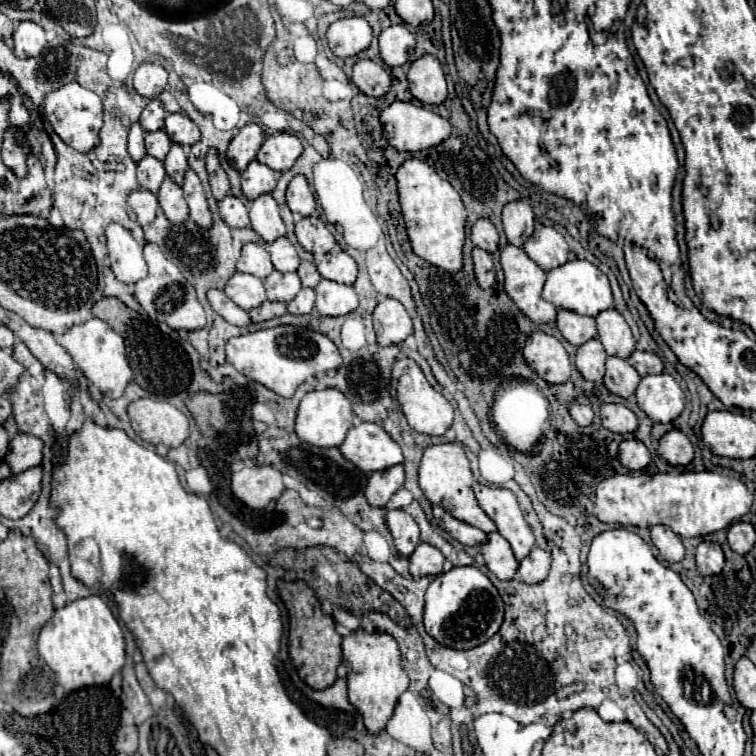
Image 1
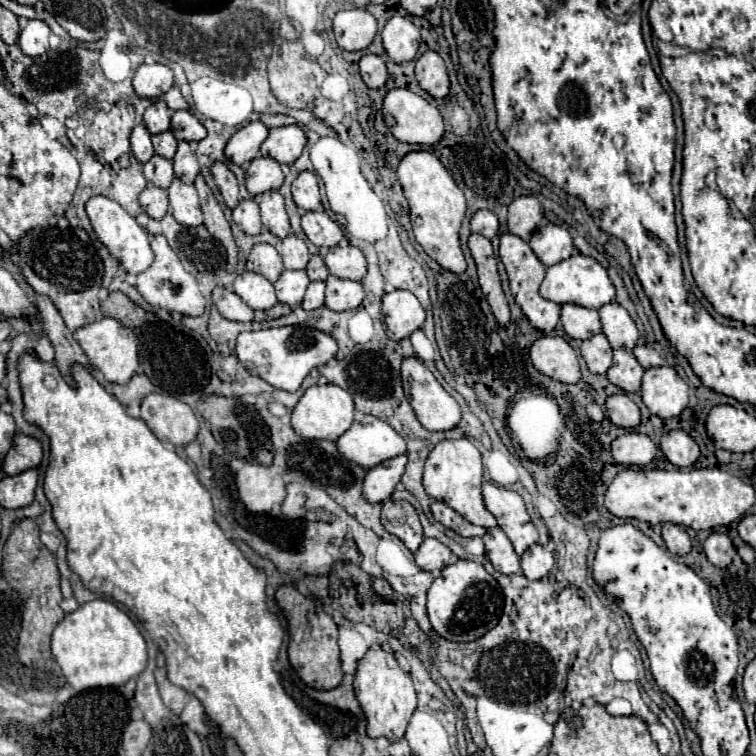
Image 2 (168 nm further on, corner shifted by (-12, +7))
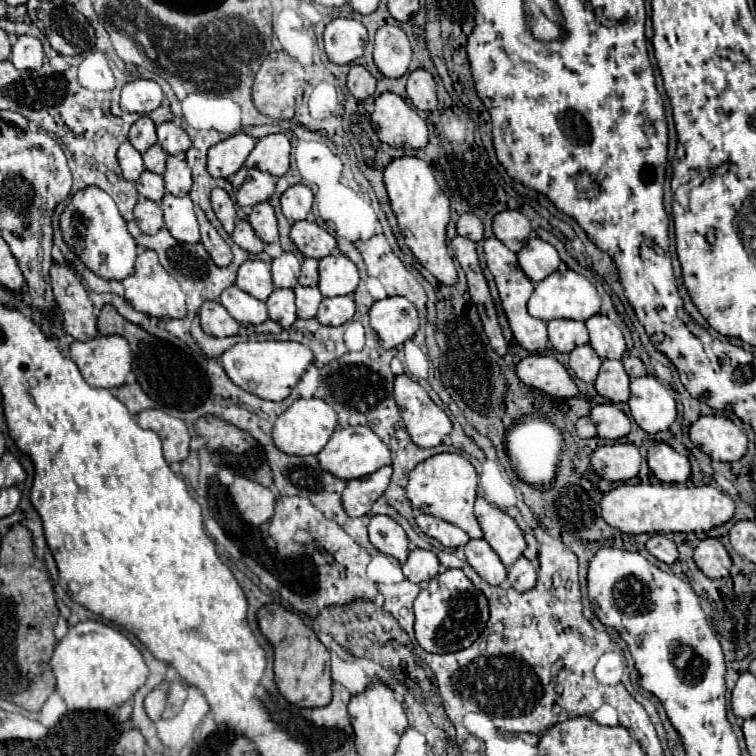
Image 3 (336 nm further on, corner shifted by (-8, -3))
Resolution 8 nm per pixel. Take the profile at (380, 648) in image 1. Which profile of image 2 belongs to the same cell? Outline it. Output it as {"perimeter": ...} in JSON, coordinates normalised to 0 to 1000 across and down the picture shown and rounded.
{"perimeter":[[[489,857],[476,873],[468,897],[471,923],[487,950],[487,974],[503,976],[511,974],[513,979],[532,976],[537,960],[542,955],[545,942],[550,939],[550,910],[542,892],[537,892],[521,865],[513,865],[505,857]]]}

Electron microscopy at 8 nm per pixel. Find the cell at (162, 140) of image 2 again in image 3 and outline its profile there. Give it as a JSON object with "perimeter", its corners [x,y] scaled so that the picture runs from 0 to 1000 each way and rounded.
{"perimeter":[[[204,190],[201,196],[196,196],[196,198],[188,204],[188,209],[190,209],[190,222],[198,225],[198,228],[214,230],[217,222],[220,222],[220,206],[222,206],[222,204],[220,204],[209,190]]]}

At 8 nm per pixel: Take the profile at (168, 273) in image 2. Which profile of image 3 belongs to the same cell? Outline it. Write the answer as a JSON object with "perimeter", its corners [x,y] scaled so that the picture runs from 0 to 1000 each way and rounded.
{"perimeter":[[[188,331],[180,341],[180,352],[177,360],[161,370],[164,376],[164,394],[188,415],[204,418],[204,421],[241,421],[246,418],[246,392],[238,381],[238,376],[222,365],[222,360],[217,360],[217,354],[209,349],[209,339],[201,331]]]}

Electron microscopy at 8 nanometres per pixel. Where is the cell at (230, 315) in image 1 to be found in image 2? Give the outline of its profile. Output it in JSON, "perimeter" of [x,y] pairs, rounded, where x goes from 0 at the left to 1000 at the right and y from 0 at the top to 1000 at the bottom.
{"perimeter":[[[288,378],[280,386],[280,394],[291,415],[296,415],[296,421],[307,421],[312,426],[336,426],[336,410],[312,386],[296,378]]]}

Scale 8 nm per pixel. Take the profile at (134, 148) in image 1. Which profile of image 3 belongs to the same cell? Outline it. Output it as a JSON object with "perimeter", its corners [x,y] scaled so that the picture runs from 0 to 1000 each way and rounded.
{"perimeter":[[[169,185],[161,188],[156,196],[156,217],[159,217],[164,238],[180,241],[185,235],[185,230],[190,228],[188,204],[180,201],[180,196],[175,196],[175,190]]]}

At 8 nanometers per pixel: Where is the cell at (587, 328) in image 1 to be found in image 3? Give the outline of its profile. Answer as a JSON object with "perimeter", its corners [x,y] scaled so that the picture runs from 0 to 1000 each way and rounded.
{"perimeter":[[[728,423],[725,426],[725,452],[735,466],[757,466],[762,458],[778,452],[778,437],[772,426],[762,423]]]}

